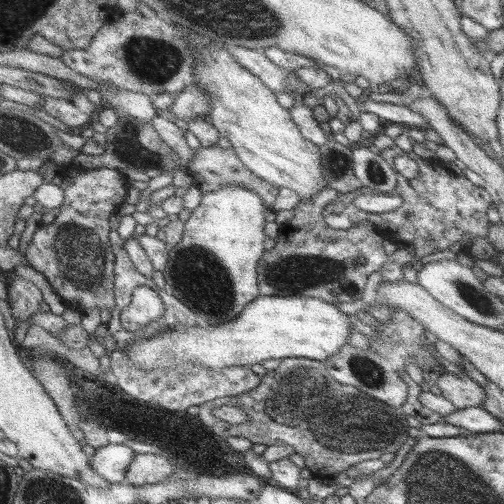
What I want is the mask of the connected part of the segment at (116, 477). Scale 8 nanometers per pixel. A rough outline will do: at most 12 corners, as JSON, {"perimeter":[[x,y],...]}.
{"perimeter":[[125,443],[96,448],[90,464],[111,484],[136,454]]}

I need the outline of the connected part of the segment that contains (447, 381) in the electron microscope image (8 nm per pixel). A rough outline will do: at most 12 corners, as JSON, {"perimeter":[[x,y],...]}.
{"perimeter":[[440,371],[434,390],[457,409],[482,407],[484,387],[465,372]]}

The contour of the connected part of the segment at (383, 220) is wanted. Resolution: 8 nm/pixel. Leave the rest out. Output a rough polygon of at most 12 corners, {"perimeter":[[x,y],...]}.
{"perimeter":[[416,156],[420,175],[398,174],[394,212],[344,202],[323,209],[345,230],[374,224],[416,259],[462,238],[487,236],[491,195]]}

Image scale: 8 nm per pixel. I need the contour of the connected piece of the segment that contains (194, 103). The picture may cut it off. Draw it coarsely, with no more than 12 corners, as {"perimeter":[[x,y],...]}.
{"perimeter":[[197,82],[174,96],[169,111],[180,120],[206,116],[209,98]]}

